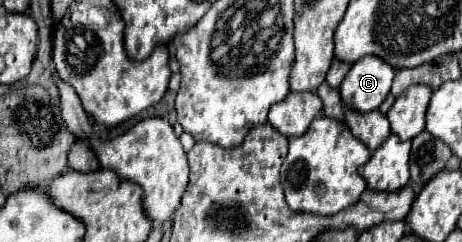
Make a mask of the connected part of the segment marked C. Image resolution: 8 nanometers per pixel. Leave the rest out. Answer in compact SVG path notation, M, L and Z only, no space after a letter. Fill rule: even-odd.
M367 55L353 63L345 81L339 87L341 99L345 105L353 107L359 113L369 113L379 109L385 97L391 91L393 67L375 55Z

